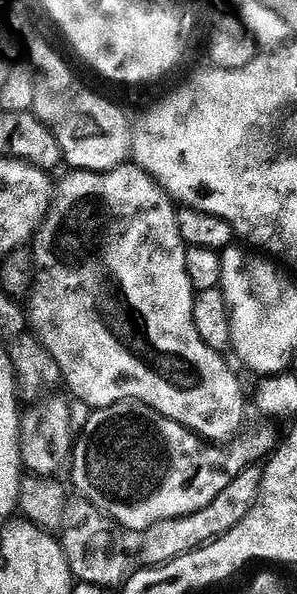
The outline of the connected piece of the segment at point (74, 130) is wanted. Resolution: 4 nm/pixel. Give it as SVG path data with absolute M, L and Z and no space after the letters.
M82 94L73 99L70 114L56 130L62 149L62 160L71 171L87 170L107 174L118 166L127 165L132 155L132 122L114 102L102 94Z

